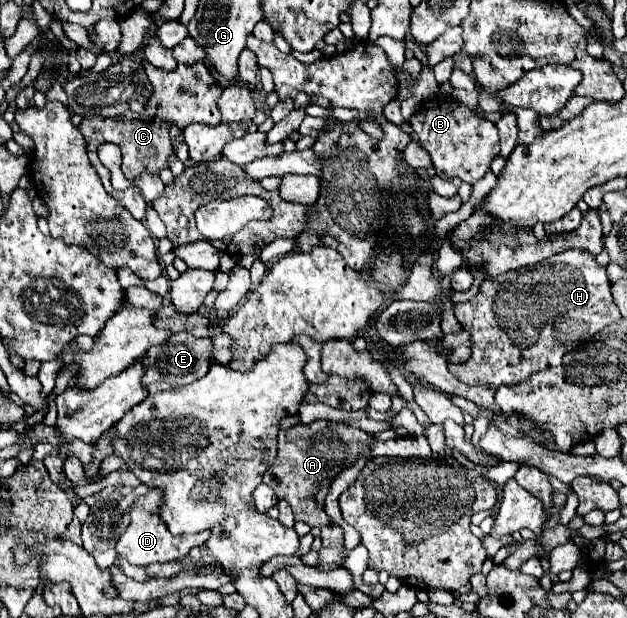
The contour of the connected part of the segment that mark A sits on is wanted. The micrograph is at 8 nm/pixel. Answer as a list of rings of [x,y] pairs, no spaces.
[[[314,420],[312,424],[296,424],[288,430],[278,432],[278,456],[276,462],[270,466],[268,474],[274,480],[264,480],[280,500],[286,500],[292,506],[292,512],[296,520],[306,522],[308,526],[316,526],[322,530],[322,550],[318,552],[318,570],[334,570],[342,566],[346,558],[346,546],[344,546],[344,530],[330,520],[330,516],[324,512],[324,506],[318,506],[316,496],[318,492],[330,484],[330,478],[336,478],[342,470],[356,464],[356,460],[366,452],[370,452],[370,458],[376,456],[422,456],[428,458],[432,454],[426,436],[406,436],[406,438],[394,438],[394,440],[372,440],[370,434],[352,428],[344,422],[332,422],[332,420]]]

